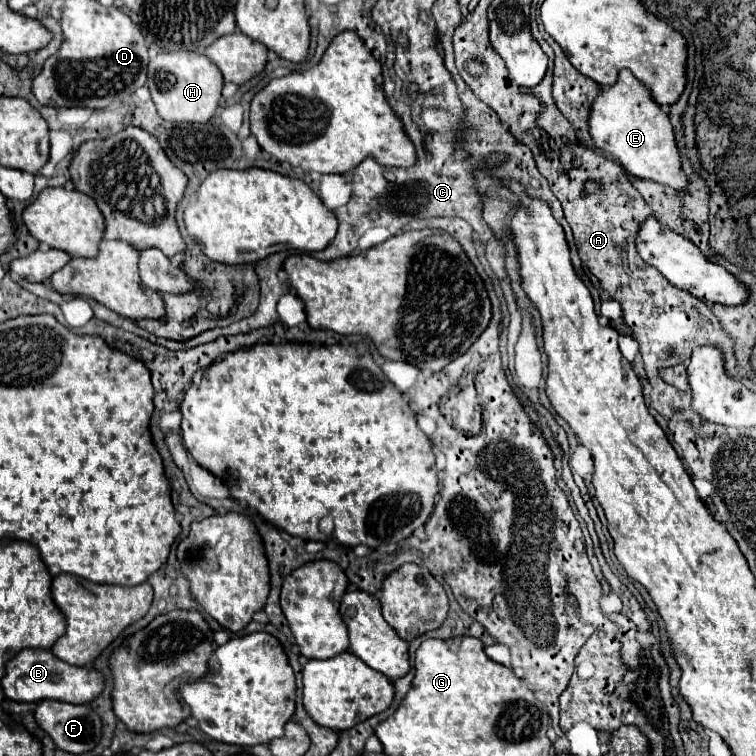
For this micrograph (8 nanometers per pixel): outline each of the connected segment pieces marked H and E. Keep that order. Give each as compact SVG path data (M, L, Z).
M175 51L161 53L151 59L147 73L147 87L151 89L157 113L165 121L179 123L207 123L221 101L223 77L217 65L205 55L194 51Z
M621 71L617 83L605 87L601 97L597 97L589 117L589 133L597 149L617 159L629 175L651 179L677 191L683 191L689 185L689 179L681 169L681 153L667 109L653 99L649 87L643 85L631 71Z

